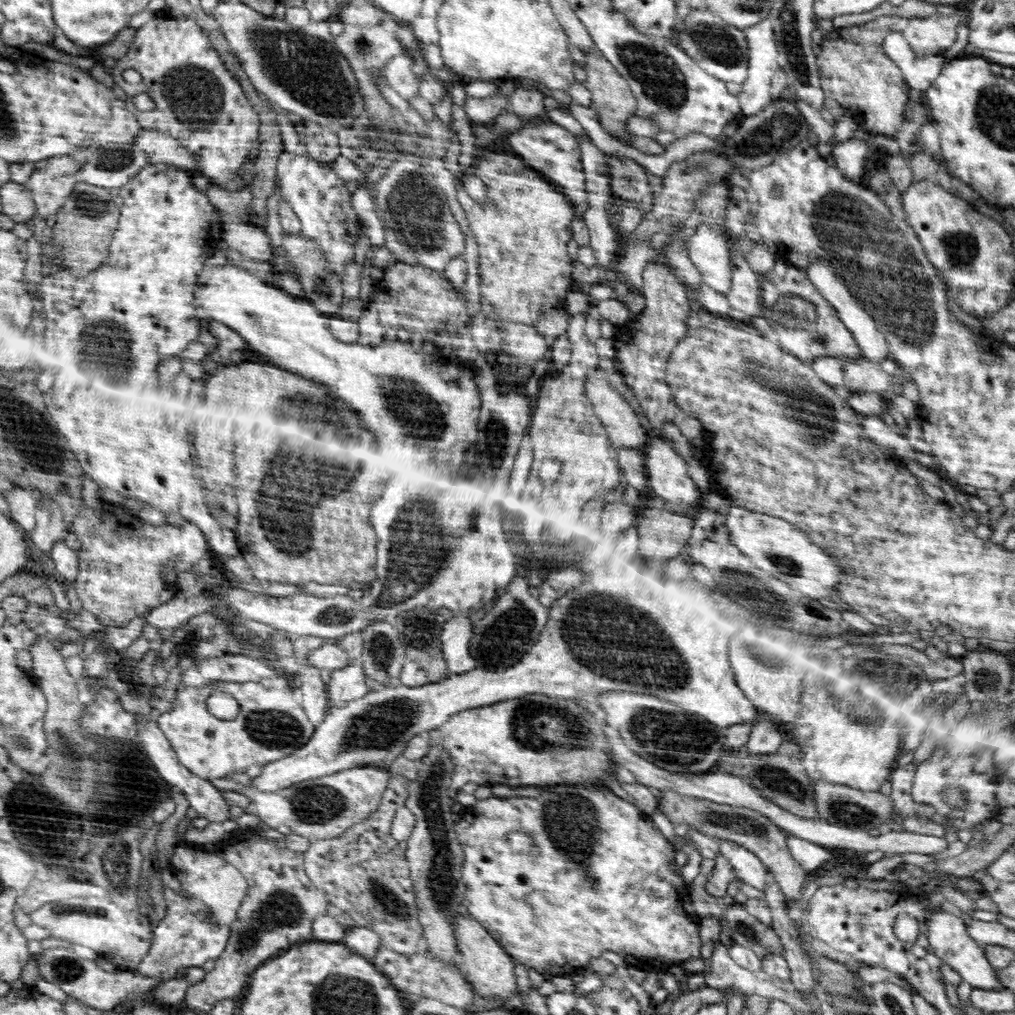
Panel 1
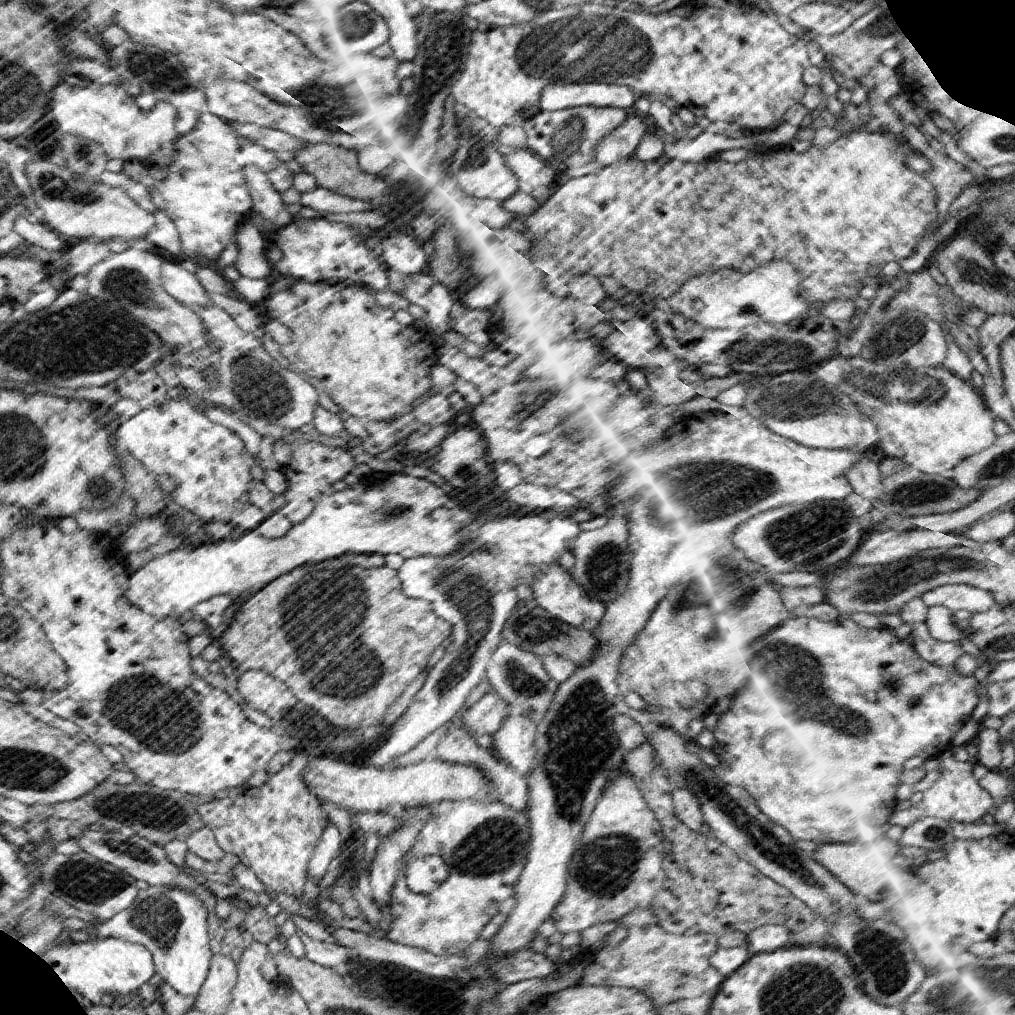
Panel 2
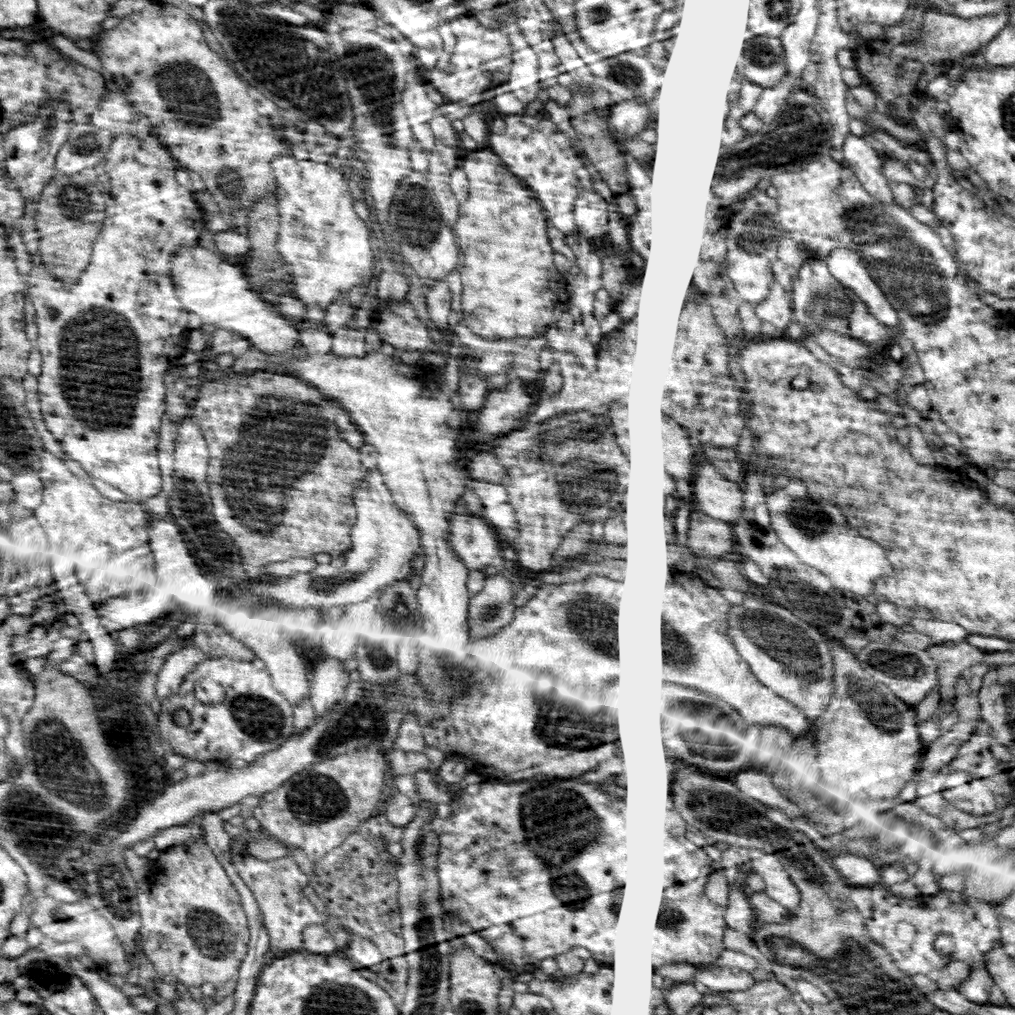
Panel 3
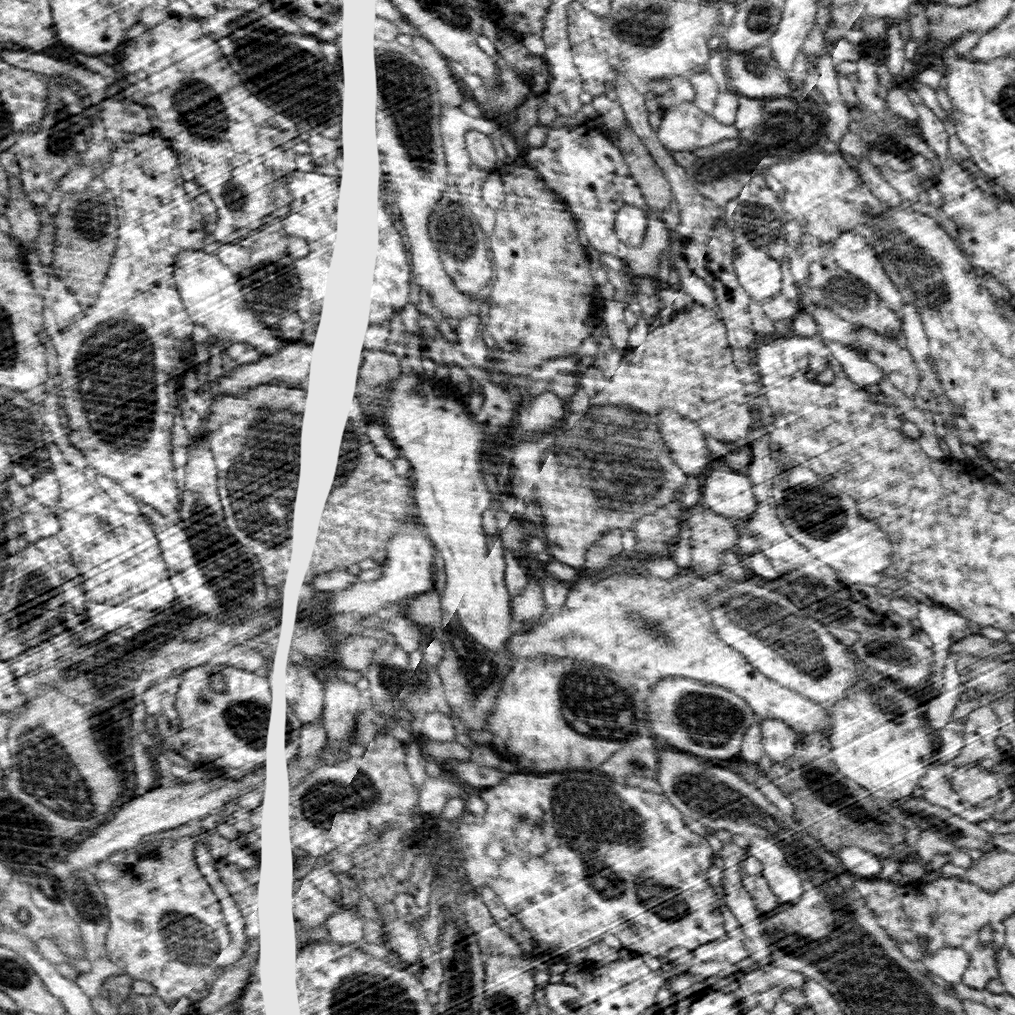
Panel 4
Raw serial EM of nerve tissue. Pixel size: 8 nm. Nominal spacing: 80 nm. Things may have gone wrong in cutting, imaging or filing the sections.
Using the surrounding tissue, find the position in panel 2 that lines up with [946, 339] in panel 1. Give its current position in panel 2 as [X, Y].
[663, 38]

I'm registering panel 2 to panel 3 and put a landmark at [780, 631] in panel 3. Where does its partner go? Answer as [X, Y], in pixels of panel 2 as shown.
[787, 394]

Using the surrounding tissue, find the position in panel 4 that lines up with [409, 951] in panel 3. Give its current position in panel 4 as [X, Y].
[441, 942]

